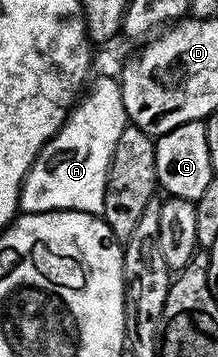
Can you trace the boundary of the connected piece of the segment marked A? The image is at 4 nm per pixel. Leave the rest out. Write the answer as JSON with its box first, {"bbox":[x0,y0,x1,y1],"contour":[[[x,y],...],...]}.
{"bbox":[17,76,129,216],"contour":[[[109,76],[95,80],[74,104],[65,124],[43,145],[41,153],[27,170],[17,203],[21,212],[86,212],[101,216],[115,142],[119,142],[119,134],[123,134],[129,119],[123,110],[120,83]]]}

